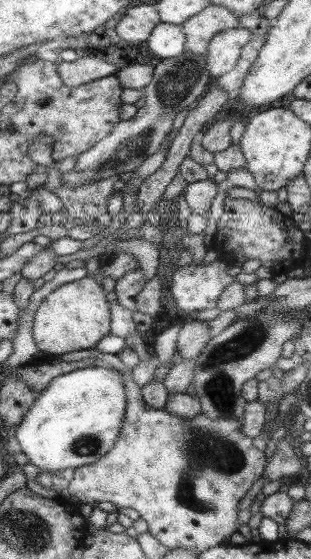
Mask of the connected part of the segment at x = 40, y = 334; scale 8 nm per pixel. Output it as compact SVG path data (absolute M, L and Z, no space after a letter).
M89 276L63 285L49 295L34 316L33 332L40 356L52 358L71 351L97 348L100 341L111 334L113 327L113 308L107 293L100 281Z

